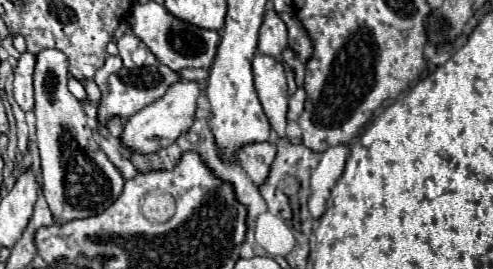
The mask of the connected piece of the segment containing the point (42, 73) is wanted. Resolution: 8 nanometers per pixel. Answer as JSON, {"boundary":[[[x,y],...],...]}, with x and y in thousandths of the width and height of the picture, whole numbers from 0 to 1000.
{"boundary":[[[87,182],[71,234],[75,546],[87,636],[87,725],[112,829],[136,829],[213,784],[249,710],[254,665],[189,517],[164,383],[136,331],[136,212],[116,182]]]}

